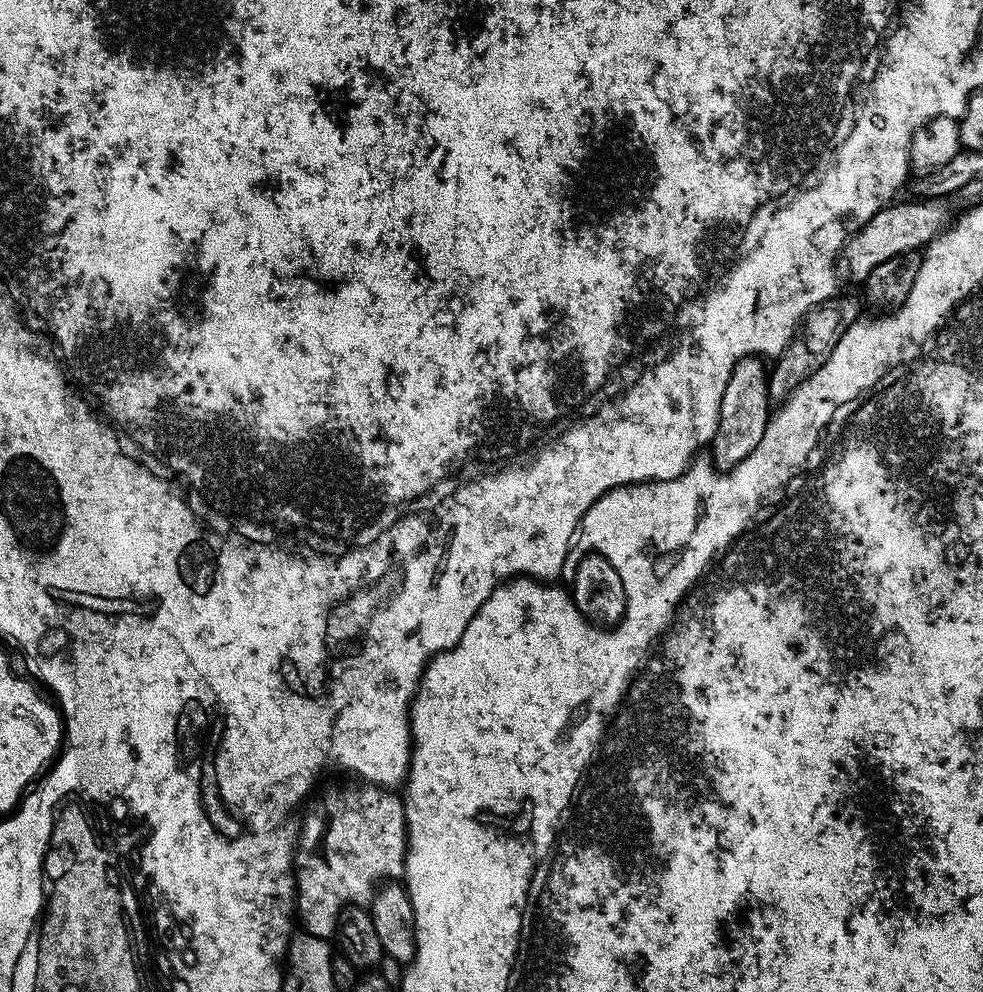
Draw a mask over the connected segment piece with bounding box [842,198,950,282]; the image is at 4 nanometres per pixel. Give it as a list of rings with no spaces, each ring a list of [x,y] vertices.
[[[924,198],[916,202],[920,204],[900,203],[893,203],[874,214],[874,218],[870,218],[870,222],[866,222],[864,228],[849,236],[842,253],[842,264],[843,267],[844,264],[848,267],[849,274],[856,282],[863,282],[870,274],[870,270],[874,270],[874,266],[882,266],[882,262],[890,258],[923,249],[934,237],[949,227],[948,208],[944,205],[947,203],[943,199]]]

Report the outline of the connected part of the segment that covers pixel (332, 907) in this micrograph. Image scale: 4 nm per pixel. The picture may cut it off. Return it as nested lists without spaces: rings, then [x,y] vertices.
[[[348,782],[345,788],[332,788],[320,801],[317,802],[316,808],[308,812],[308,817],[303,817],[302,823],[298,828],[298,839],[296,841],[296,855],[294,857],[294,871],[296,874],[296,910],[295,915],[298,917],[300,924],[305,933],[309,936],[317,936],[326,941],[331,941],[337,935],[338,925],[340,923],[340,914],[349,906],[368,906],[372,903],[372,896],[376,892],[381,881],[395,881],[404,875],[404,859],[408,853],[408,823],[404,813],[404,802],[399,795],[387,788],[378,788],[375,784]]]

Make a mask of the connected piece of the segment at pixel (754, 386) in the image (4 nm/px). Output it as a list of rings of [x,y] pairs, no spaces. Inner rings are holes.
[[[759,355],[742,358],[730,374],[726,382],[726,390],[722,394],[722,406],[716,433],[710,441],[710,459],[712,465],[721,472],[731,472],[738,462],[742,462],[762,442],[766,434],[766,426],[770,419],[770,401],[768,398],[769,369],[764,368],[765,361]]]

